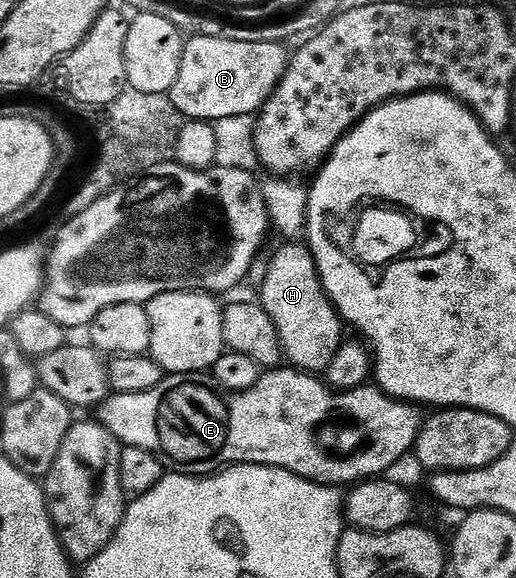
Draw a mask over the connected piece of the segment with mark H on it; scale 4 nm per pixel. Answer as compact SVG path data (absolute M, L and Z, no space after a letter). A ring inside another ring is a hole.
M284 243L280 250L272 257L272 262L268 265L268 270L264 273L264 282L260 285L260 297L258 304L264 308L266 315L270 315L270 319L274 319L274 327L278 331L278 339L280 340L280 348L283 356L288 357L293 366L304 370L305 373L320 375L325 372L330 363L330 359L334 359L334 355L340 349L342 342L345 340L345 326L342 324L339 313L332 305L332 301L328 298L328 292L324 289L324 285L320 282L320 272L316 270L316 260L314 255L308 249L307 244L300 243Z

